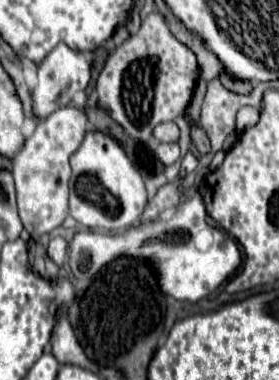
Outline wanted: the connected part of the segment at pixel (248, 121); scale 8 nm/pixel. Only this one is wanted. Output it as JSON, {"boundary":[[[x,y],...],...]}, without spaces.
{"boundary":[[[243,108],[241,118],[237,118],[237,130],[243,132],[245,128],[251,128],[259,120],[259,110],[257,108]]]}

